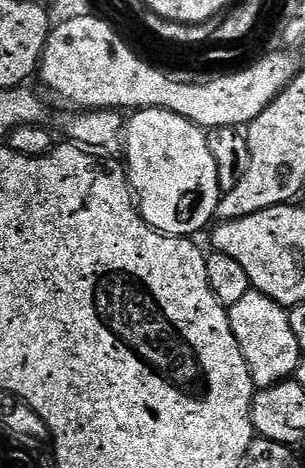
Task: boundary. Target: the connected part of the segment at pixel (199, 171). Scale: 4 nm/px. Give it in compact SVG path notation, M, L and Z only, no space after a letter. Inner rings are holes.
M136 109L125 121L125 157L126 153L127 179L131 182L137 208L143 221L155 232L168 233L171 237L194 238L195 233L203 228L206 230L216 220L215 212L221 196L217 183L217 163L213 163L206 132L199 126L181 115L173 115L173 111Z

